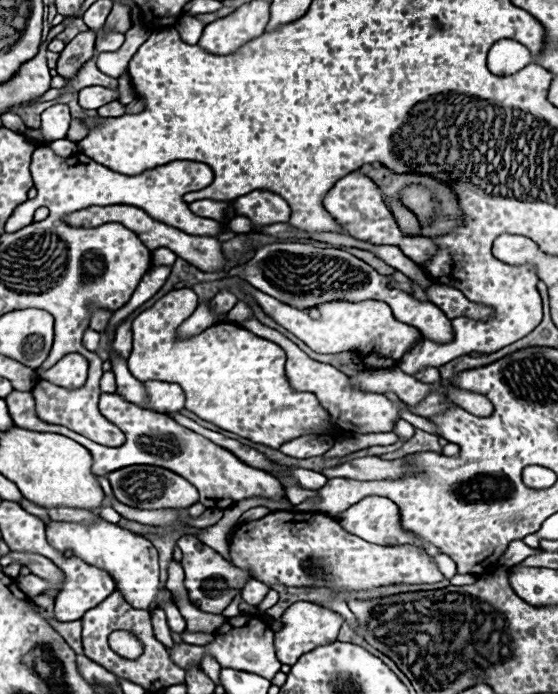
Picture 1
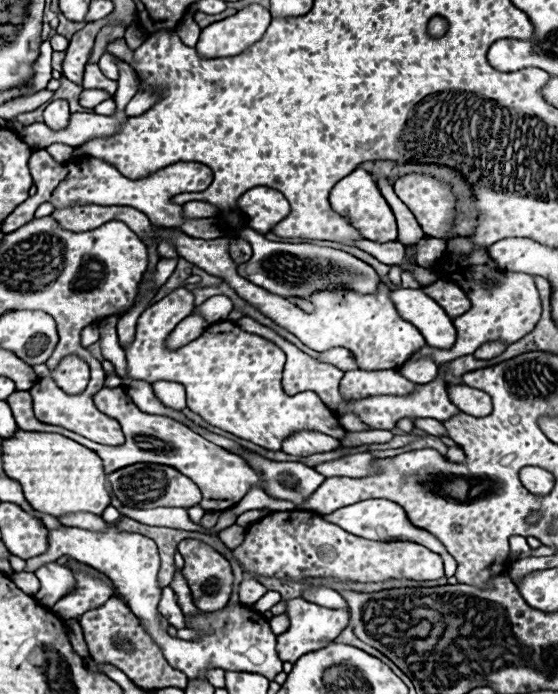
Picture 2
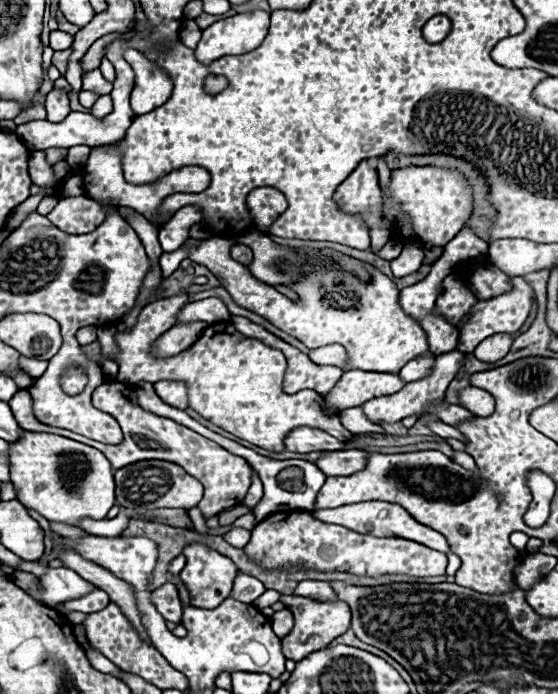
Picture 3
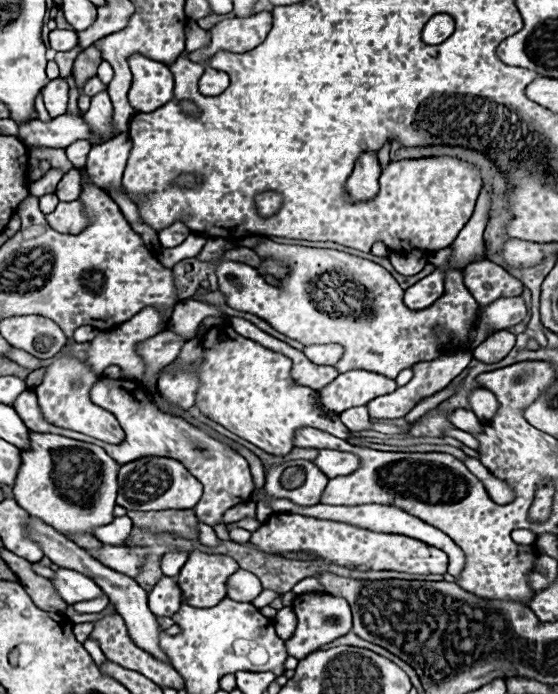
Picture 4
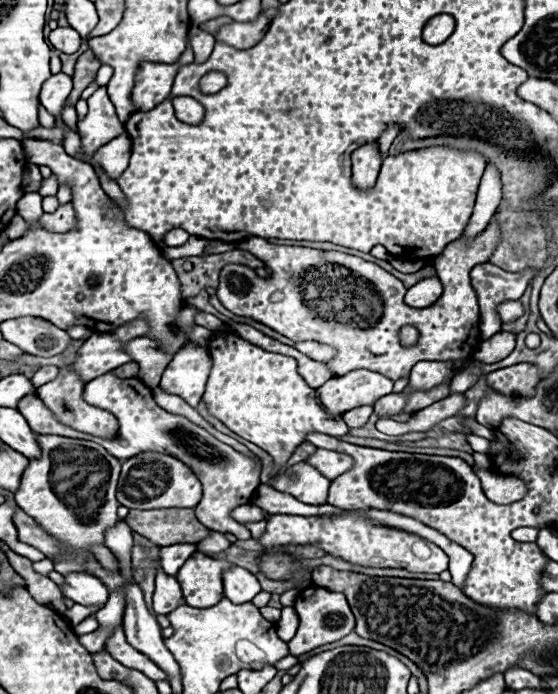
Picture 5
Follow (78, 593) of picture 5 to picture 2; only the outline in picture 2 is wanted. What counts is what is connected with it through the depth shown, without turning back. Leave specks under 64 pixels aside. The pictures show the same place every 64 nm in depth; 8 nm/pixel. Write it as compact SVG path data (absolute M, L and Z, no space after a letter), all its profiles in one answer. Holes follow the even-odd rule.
M48 562L44 566L40 566L36 570L36 576L42 582L40 592L36 594L38 600L42 600L42 604L50 606L56 604L60 596L66 596L68 590L72 590L74 586L74 576L66 566L60 566L56 562Z

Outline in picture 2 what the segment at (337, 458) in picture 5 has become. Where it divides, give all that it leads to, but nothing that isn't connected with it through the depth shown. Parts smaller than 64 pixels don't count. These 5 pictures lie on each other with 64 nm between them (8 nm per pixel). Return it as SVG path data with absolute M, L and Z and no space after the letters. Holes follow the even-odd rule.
M370 452L364 454L352 454L352 456L342 456L332 462L318 464L316 470L324 474L326 478L330 476L350 476L350 478L362 478L378 472L378 464L374 462L376 458Z

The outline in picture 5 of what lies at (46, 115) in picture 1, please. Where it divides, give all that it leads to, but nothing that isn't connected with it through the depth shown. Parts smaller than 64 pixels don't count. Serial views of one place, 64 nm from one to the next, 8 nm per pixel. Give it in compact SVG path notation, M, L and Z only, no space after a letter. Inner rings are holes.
M62 72L54 74L42 84L40 102L52 116L58 116L58 114L62 114L62 108L66 104L70 90L72 90L72 78Z

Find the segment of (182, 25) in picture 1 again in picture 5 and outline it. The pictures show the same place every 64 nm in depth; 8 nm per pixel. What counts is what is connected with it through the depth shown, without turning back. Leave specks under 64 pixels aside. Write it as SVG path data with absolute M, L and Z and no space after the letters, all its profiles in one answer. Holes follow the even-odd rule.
M190 26L188 36L190 36L190 48L196 56L196 64L206 62L208 56L212 54L212 48L214 48L214 36L200 30L198 26Z

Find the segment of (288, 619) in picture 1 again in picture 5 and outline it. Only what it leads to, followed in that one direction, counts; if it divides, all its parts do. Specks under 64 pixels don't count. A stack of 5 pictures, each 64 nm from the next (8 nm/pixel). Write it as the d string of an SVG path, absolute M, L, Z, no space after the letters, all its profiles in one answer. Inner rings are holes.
M318 586L306 588L296 596L294 610L300 618L300 626L296 630L296 636L288 642L292 656L300 656L300 654L306 654L306 652L322 646L322 644L330 644L334 640L340 640L354 630L352 610L346 602L346 596L340 594L340 592L330 592L330 590L318 588Z

